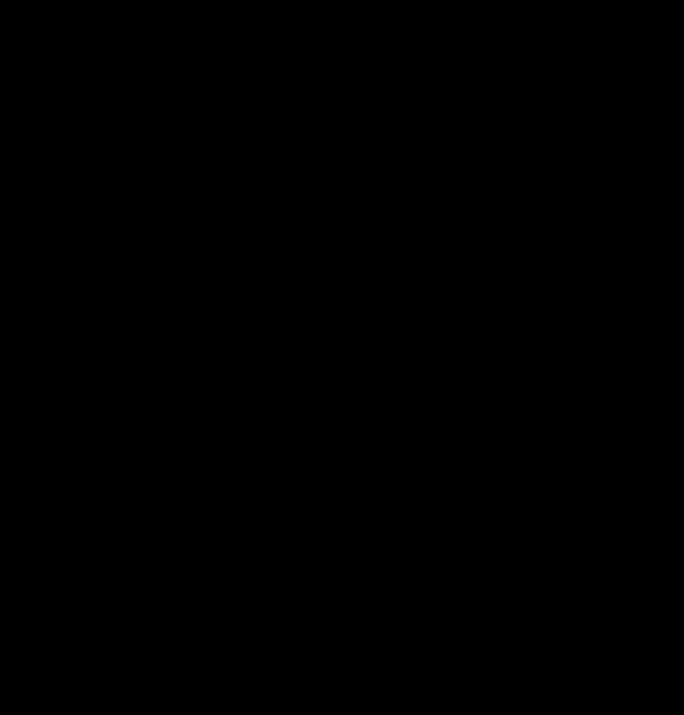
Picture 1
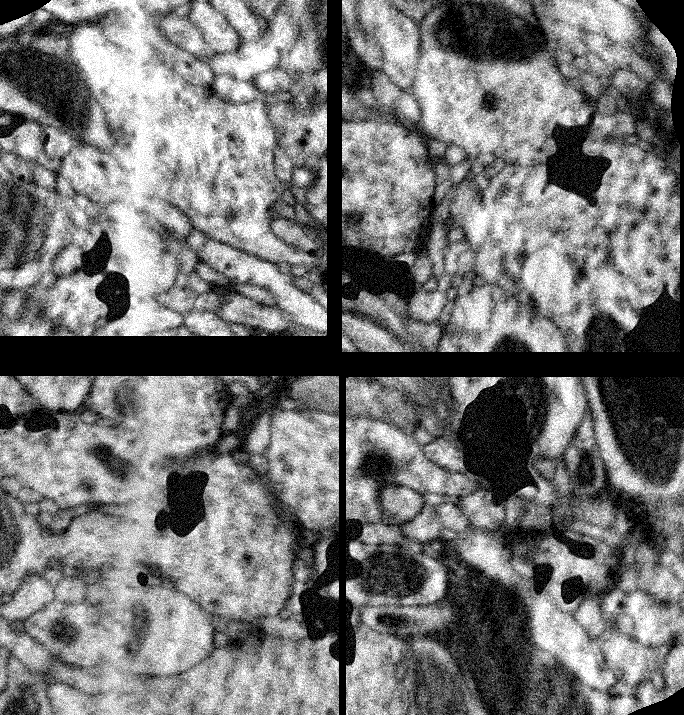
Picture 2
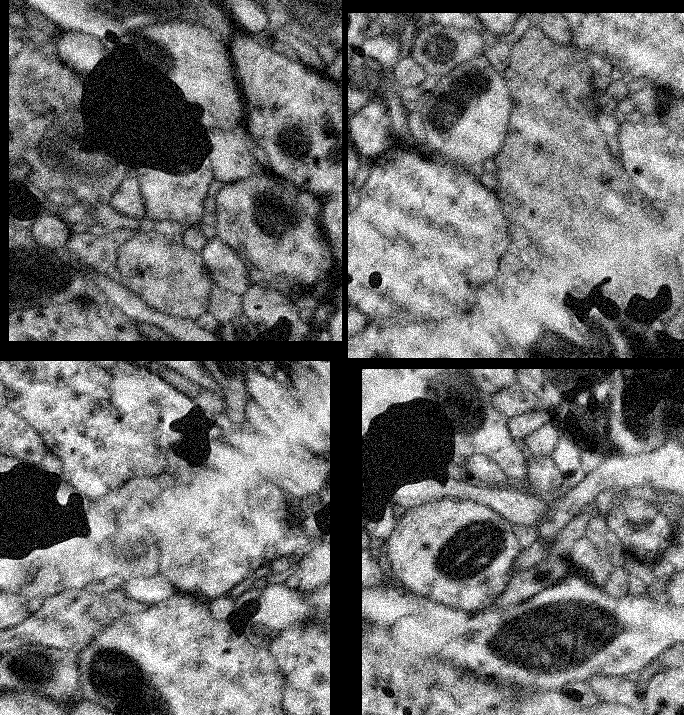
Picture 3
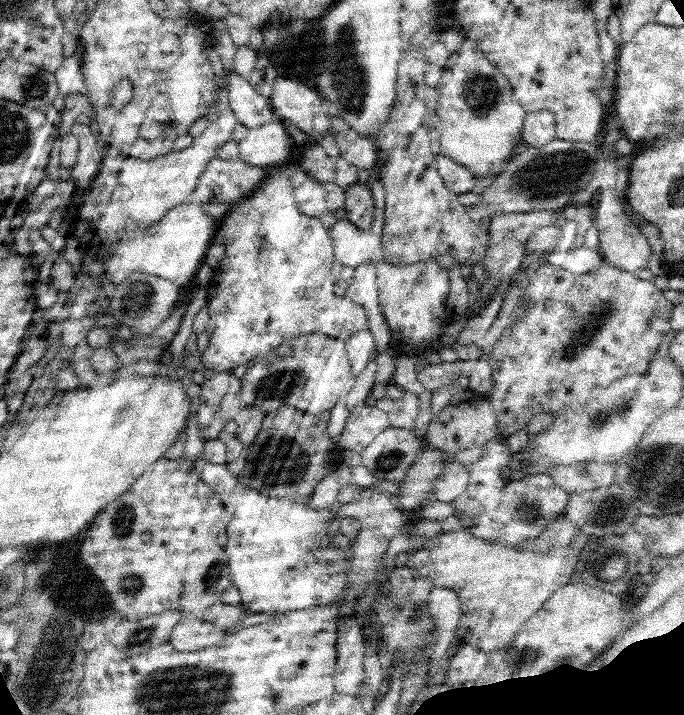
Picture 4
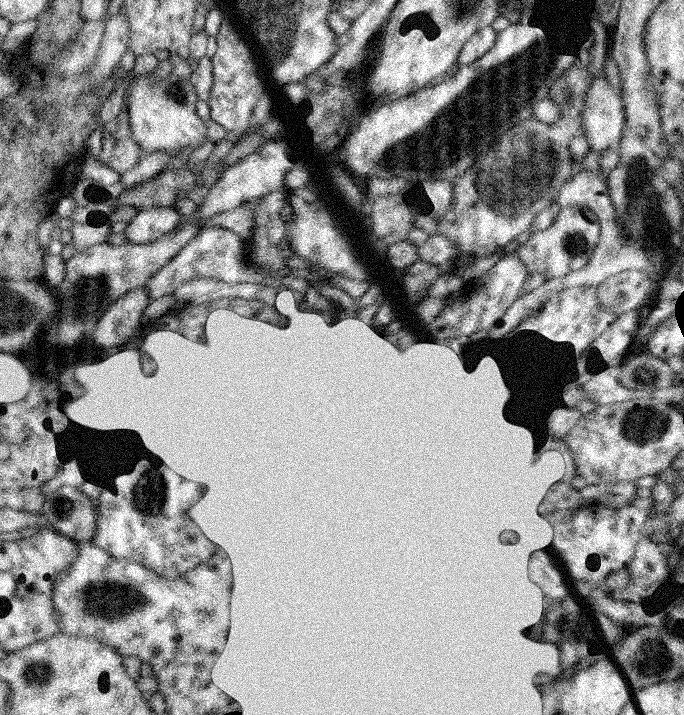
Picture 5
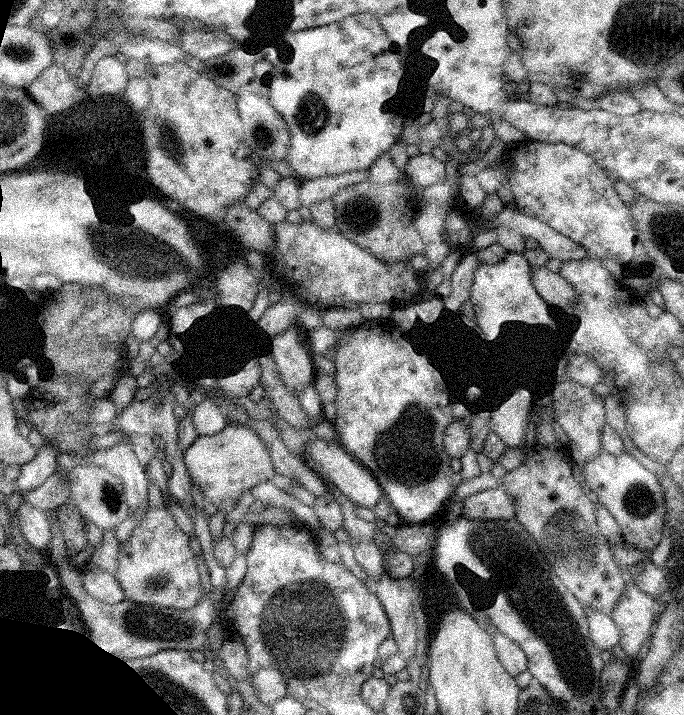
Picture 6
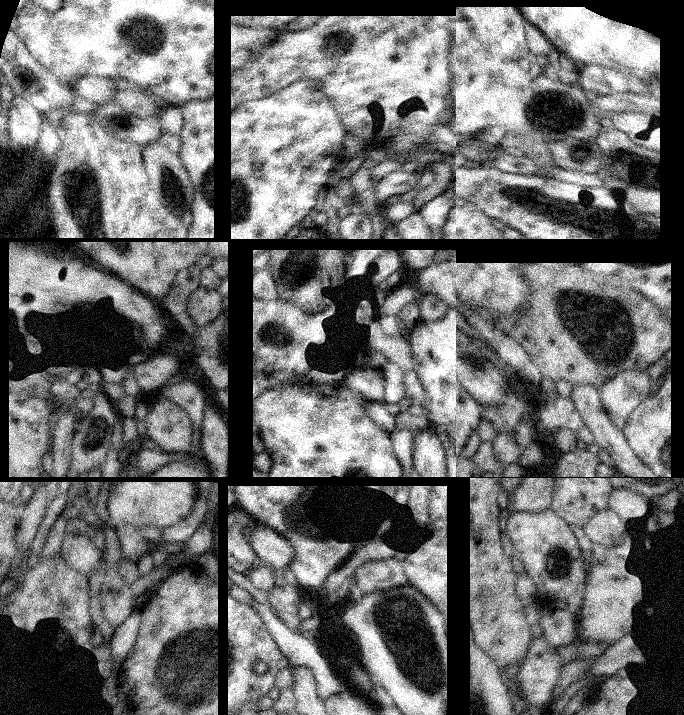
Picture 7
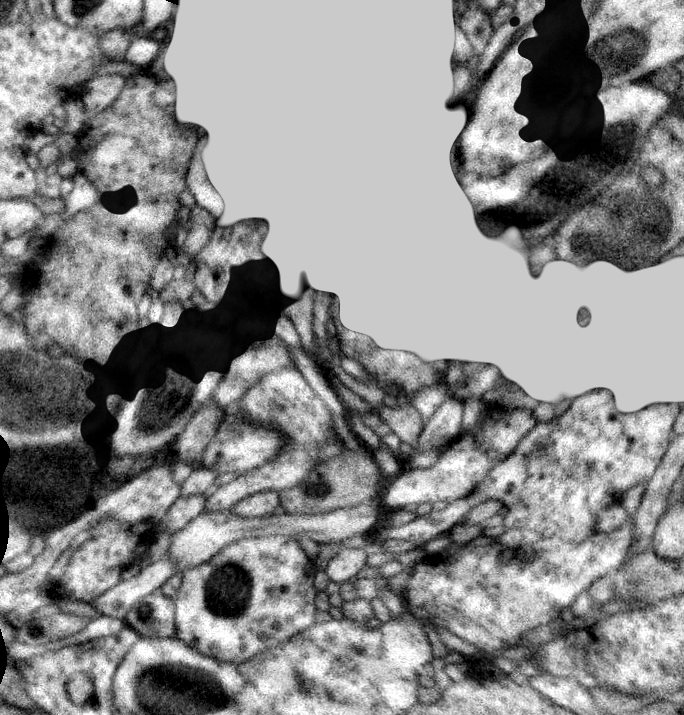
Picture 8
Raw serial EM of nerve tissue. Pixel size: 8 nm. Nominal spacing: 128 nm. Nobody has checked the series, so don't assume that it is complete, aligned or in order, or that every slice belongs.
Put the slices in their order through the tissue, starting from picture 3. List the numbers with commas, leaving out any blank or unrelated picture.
3, 2, 8, 5, 6, 7, 4

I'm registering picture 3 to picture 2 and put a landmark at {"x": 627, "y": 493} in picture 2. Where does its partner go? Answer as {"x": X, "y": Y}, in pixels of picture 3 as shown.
{"x": 600, "y": 589}

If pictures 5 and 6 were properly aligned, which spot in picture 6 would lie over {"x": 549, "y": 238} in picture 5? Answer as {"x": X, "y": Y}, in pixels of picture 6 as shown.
{"x": 619, "y": 502}

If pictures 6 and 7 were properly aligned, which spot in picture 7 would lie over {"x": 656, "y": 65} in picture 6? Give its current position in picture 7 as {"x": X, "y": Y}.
{"x": 564, "y": 144}

